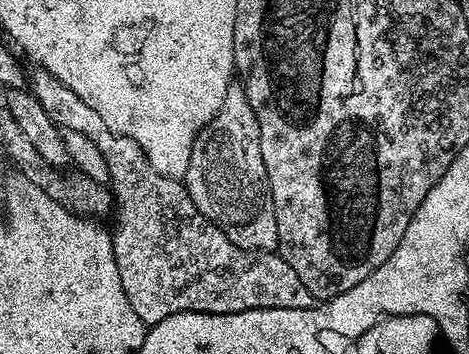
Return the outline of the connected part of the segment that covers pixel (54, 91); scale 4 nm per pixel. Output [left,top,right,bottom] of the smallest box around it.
[28,67,315,326]

